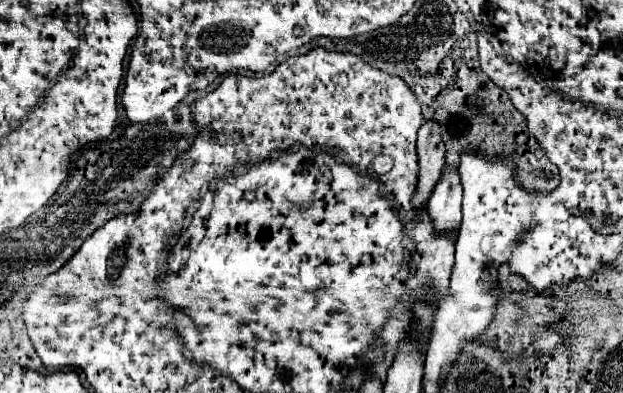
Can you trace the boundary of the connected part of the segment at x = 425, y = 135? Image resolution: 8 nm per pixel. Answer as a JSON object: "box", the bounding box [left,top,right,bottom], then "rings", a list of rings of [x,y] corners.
{"box":[412,122,444,210],"rings":[[[424,122],[418,132],[418,184],[412,198],[414,210],[424,210],[444,168],[444,144],[438,122]]]}

